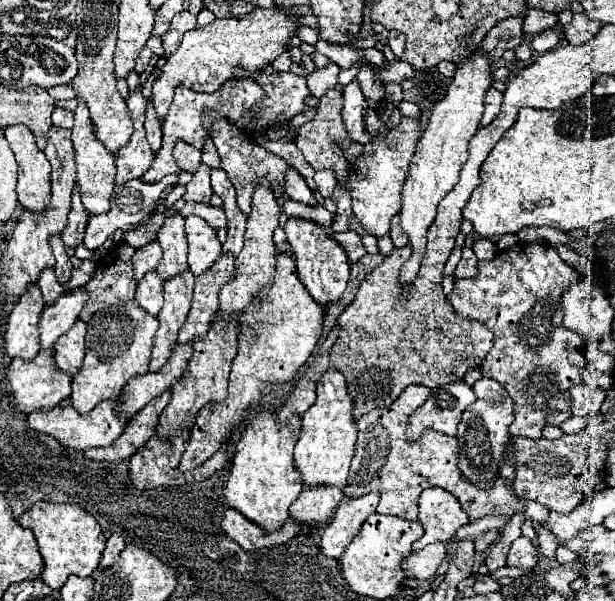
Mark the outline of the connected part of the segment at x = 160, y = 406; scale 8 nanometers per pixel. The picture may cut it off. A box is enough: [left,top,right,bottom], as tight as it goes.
[85,391,171,463]

